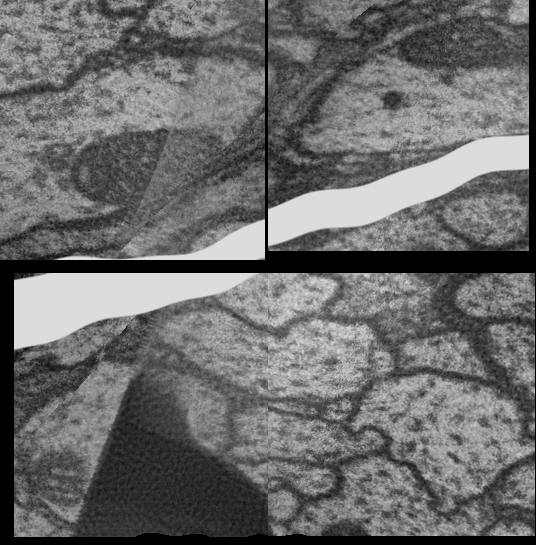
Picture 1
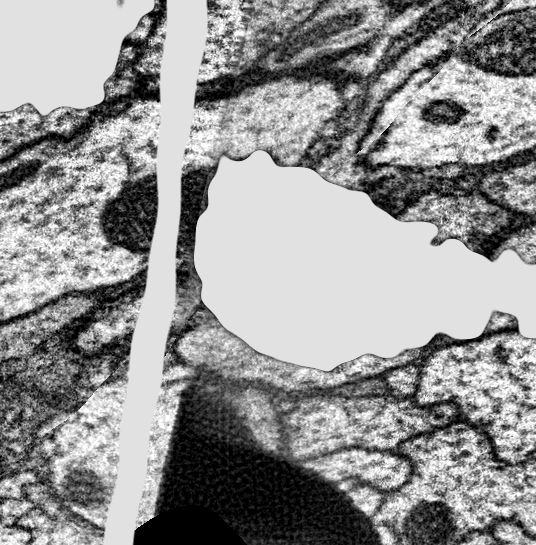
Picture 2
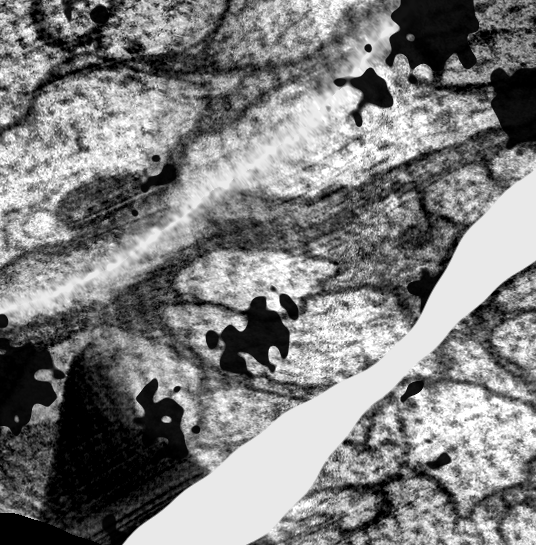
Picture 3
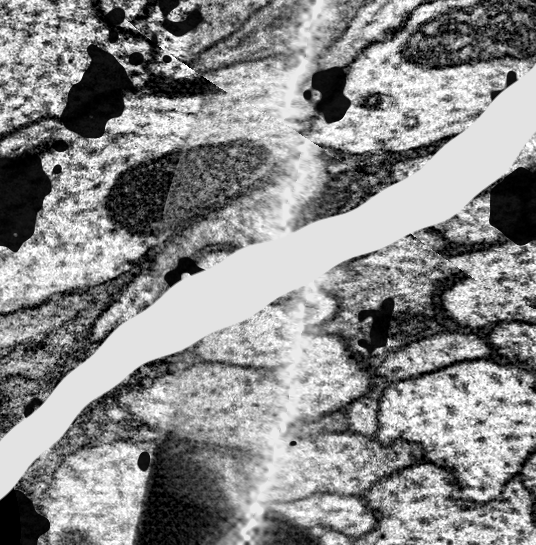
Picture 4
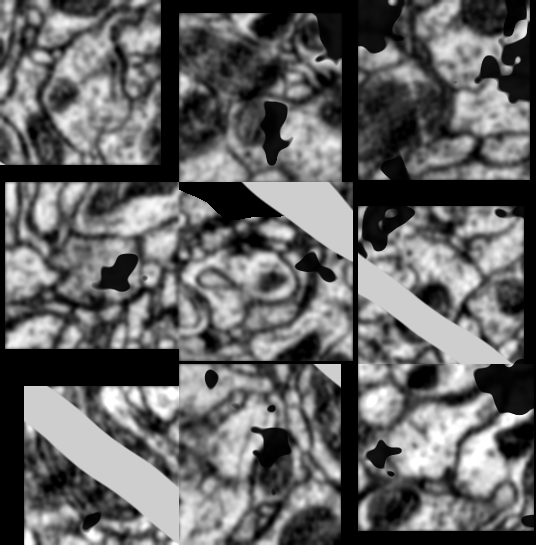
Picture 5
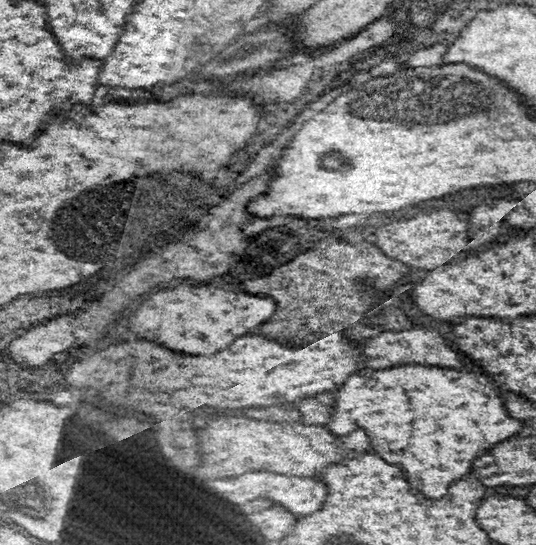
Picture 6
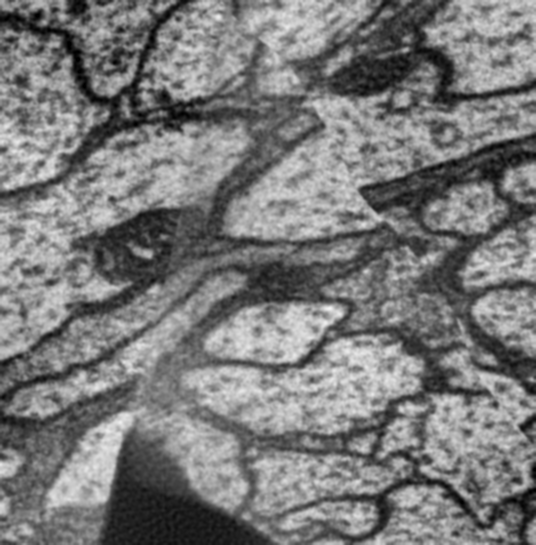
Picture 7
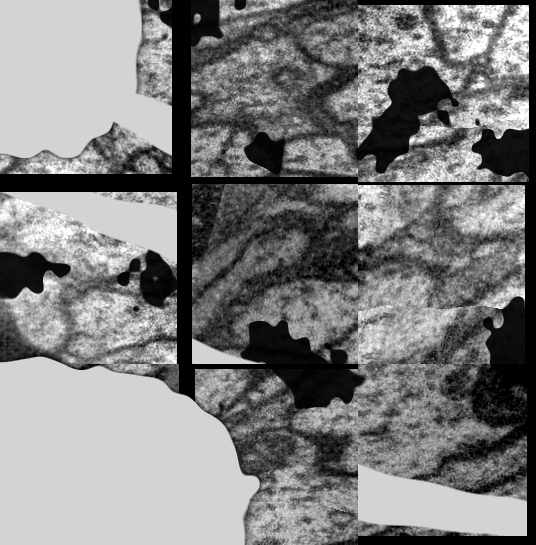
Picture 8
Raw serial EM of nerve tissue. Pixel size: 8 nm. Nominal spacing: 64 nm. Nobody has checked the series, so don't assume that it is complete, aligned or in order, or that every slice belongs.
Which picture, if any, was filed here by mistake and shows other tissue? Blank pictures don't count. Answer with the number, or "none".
5

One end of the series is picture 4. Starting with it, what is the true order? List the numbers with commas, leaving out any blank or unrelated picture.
4, 2, 6, 1, 8, 7, 3

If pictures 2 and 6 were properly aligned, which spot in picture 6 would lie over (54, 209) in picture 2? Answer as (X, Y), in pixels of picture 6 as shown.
(7, 210)

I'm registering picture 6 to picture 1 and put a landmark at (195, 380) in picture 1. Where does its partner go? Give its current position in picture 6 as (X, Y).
(130, 417)

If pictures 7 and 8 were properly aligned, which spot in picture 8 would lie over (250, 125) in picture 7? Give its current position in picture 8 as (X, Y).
(416, 279)

